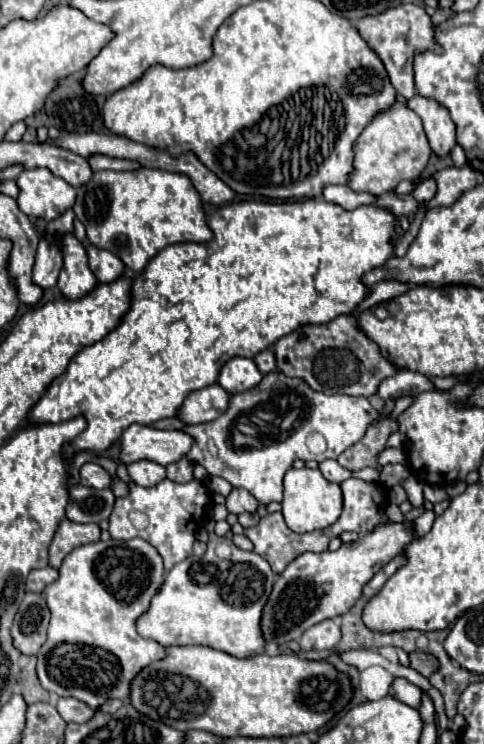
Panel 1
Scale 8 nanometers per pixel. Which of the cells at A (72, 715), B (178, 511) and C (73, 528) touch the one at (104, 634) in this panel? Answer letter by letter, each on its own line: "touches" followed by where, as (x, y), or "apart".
A: touches (79, 700)
B: touches (146, 541)
C: touches (86, 543)

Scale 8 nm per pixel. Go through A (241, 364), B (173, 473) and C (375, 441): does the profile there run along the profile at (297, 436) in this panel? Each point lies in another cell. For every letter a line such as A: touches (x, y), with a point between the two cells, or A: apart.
A: touches (250, 388)
B: touches (189, 461)
C: touches (361, 437)

